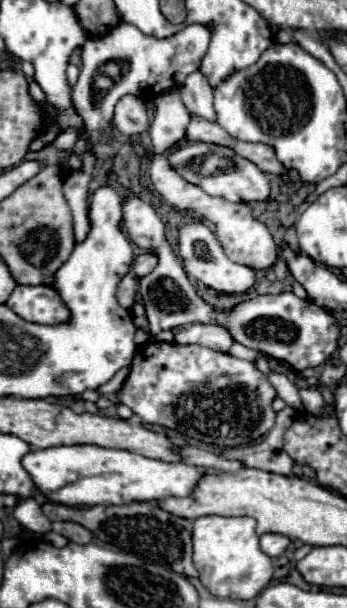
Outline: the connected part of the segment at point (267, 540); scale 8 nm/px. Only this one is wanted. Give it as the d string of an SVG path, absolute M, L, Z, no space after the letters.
M266 533L260 537L260 549L268 555L268 557L278 557L286 551L290 539L284 535L276 535L276 533Z

